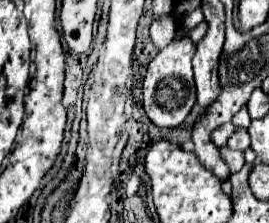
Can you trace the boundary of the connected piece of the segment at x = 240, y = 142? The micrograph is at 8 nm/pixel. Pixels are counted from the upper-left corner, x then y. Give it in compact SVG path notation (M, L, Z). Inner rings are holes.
M237 129L237 131L233 133L233 137L229 139L227 147L229 147L229 149L245 151L245 149L249 147L249 133L247 133L247 129Z

